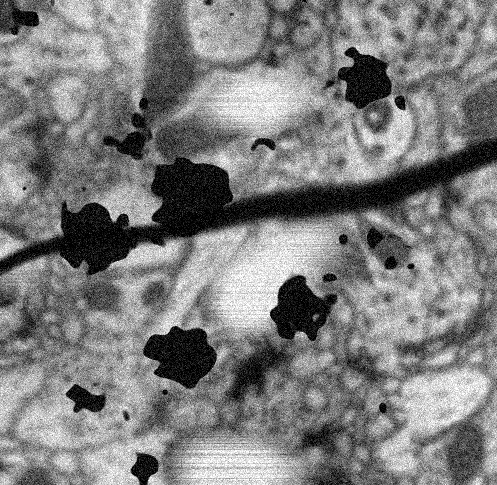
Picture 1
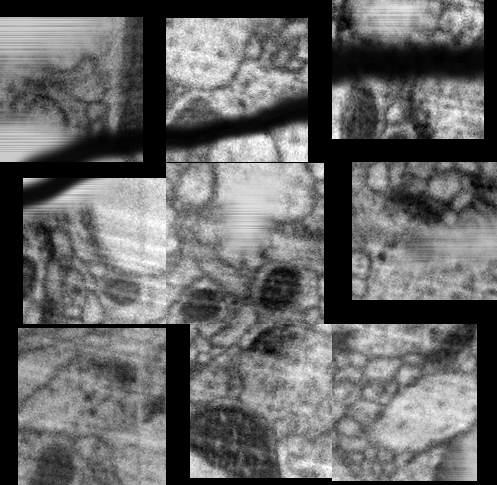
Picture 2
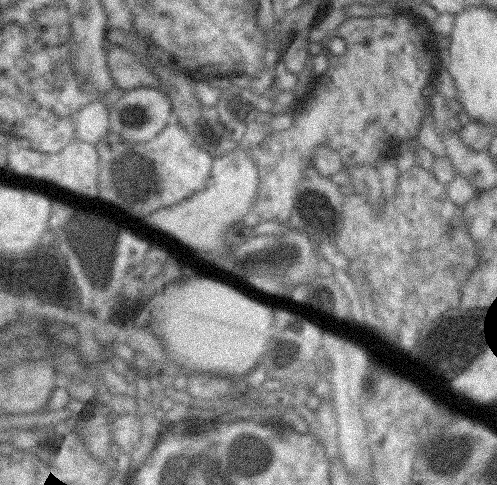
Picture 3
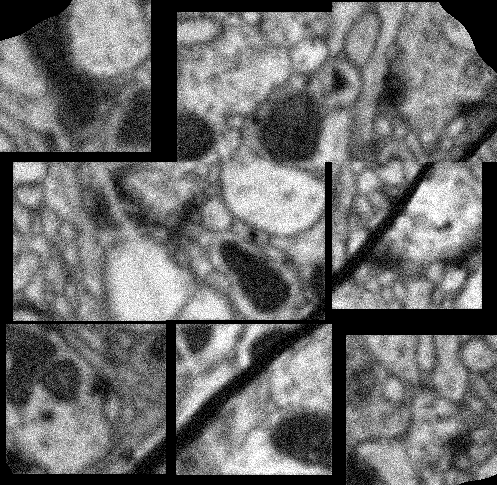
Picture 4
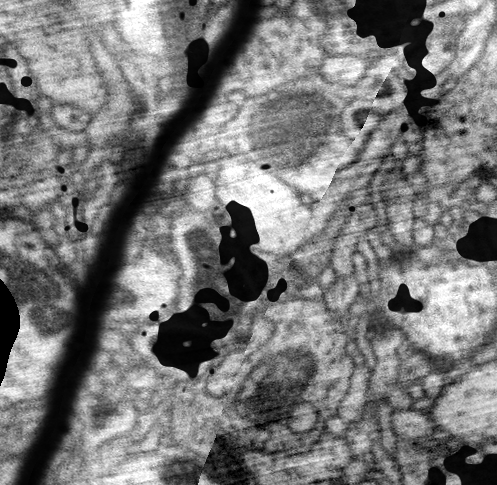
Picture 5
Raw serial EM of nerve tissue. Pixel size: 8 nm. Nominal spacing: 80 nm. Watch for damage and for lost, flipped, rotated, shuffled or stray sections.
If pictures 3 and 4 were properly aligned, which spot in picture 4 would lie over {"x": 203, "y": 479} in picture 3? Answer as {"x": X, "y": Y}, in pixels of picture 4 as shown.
{"x": 13, "y": 359}

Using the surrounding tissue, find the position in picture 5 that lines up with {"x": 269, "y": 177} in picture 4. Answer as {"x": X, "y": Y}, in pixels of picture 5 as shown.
{"x": 260, "y": 184}

